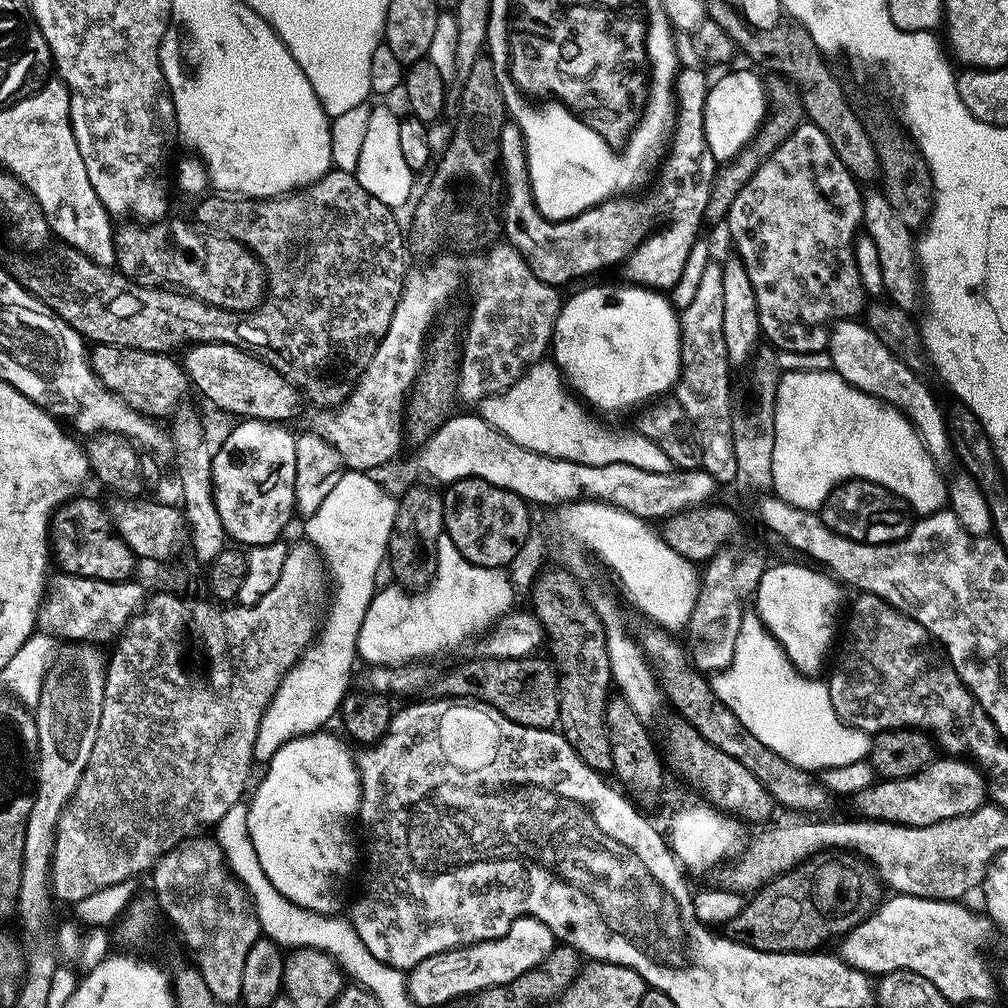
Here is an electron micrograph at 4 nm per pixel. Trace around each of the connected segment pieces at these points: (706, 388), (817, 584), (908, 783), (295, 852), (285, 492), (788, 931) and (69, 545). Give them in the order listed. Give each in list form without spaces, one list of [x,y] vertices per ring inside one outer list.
[[[711,262],[706,266],[706,270],[703,271],[702,280],[698,285],[698,290],[695,291],[694,300],[690,303],[690,306],[679,313],[678,319],[680,322],[680,376],[676,379],[674,385],[674,395],[677,402],[682,406],[682,410],[686,410],[689,422],[698,433],[700,442],[700,468],[706,474],[710,474],[710,478],[714,478],[717,485],[731,485],[738,474],[738,462],[734,462],[734,442],[732,441],[734,407],[732,408],[732,384],[728,381],[730,365],[728,363],[728,355],[726,354],[726,338],[722,338],[722,267],[719,263]]]
[[[776,564],[773,568],[772,565],[765,567],[756,587],[754,612],[768,627],[768,633],[783,646],[788,661],[804,675],[815,677],[819,673],[816,671],[824,664],[824,655],[831,648],[833,651],[834,641],[838,636],[836,619],[840,616],[842,588],[827,571],[804,564]]]
[[[964,758],[943,759],[933,759],[932,763],[913,776],[897,780],[877,779],[870,786],[866,786],[866,790],[858,790],[850,800],[850,804],[856,807],[855,815],[865,820],[885,820],[902,826],[930,826],[934,822],[958,818],[962,814],[970,814],[981,808],[986,803],[986,781],[983,771]]]
[[[317,730],[310,732],[306,736],[296,736],[290,742],[286,742],[273,754],[272,759],[267,761],[264,777],[260,780],[260,785],[256,788],[252,800],[248,804],[248,829],[254,842],[254,852],[258,854],[258,862],[262,862],[262,874],[270,878],[274,890],[282,894],[290,902],[302,906],[311,912],[321,912],[323,916],[331,916],[339,913],[340,895],[344,892],[344,883],[352,876],[352,871],[356,868],[356,844],[352,841],[352,828],[348,825],[348,819],[355,817],[360,810],[360,772],[356,768],[356,758],[353,749],[348,749],[349,745],[343,739],[331,736],[328,730]]]
[[[241,419],[240,424],[212,454],[212,493],[218,506],[218,518],[222,518],[225,537],[232,536],[237,545],[255,546],[273,544],[285,534],[284,527],[296,512],[294,498],[294,446],[296,436],[288,433],[283,423],[266,420]]]
[[[813,858],[806,860],[803,864],[798,864],[788,872],[784,872],[781,876],[775,876],[769,884],[764,885],[759,892],[755,893],[755,895],[745,903],[741,912],[734,914],[734,918],[730,918],[730,922],[723,925],[723,935],[727,936],[728,939],[734,941],[736,944],[745,944],[754,950],[762,950],[763,952],[814,952],[823,949],[825,947],[823,944],[826,943],[827,940],[833,940],[833,942],[836,942],[847,936],[848,933],[851,932],[852,929],[858,927],[860,923],[870,915],[870,913],[876,911],[882,900],[882,895],[880,896],[882,885],[871,867],[859,858],[844,858],[848,860],[824,859],[828,858]]]
[[[73,498],[60,505],[52,514],[50,521],[50,552],[54,557],[54,564],[59,571],[68,572],[70,575],[85,576],[88,579],[102,579],[110,583],[131,581],[138,557],[132,553],[130,546],[116,533],[116,527],[112,525],[112,517],[100,504],[92,500],[80,500]]]

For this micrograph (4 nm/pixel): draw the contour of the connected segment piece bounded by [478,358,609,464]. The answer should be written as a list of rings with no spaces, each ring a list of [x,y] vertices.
[[[551,359],[533,364],[514,386],[494,396],[483,397],[479,404],[478,415],[486,423],[506,434],[510,442],[526,446],[526,450],[570,462],[606,464],[606,440],[602,434],[609,425],[595,420],[587,412],[589,409],[569,391],[560,369]]]

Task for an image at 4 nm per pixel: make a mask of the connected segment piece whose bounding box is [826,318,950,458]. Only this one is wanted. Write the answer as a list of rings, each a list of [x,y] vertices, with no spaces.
[[[856,318],[836,321],[828,333],[826,356],[832,359],[831,367],[846,382],[866,394],[894,405],[914,425],[931,456],[943,458],[944,455],[949,455],[946,416],[942,408],[936,405],[931,390],[916,377],[917,373],[913,369],[905,366],[895,354],[886,350],[886,346],[882,346],[882,342],[878,342],[867,324]]]

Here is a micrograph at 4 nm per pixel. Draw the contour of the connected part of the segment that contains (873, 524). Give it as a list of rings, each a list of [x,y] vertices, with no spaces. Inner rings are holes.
[[[845,480],[829,494],[826,502],[818,510],[818,514],[822,522],[830,526],[830,530],[834,530],[834,534],[842,534],[854,542],[863,544],[892,544],[895,540],[901,540],[914,523],[914,513],[901,496],[895,496],[881,484],[875,484],[869,480]]]

